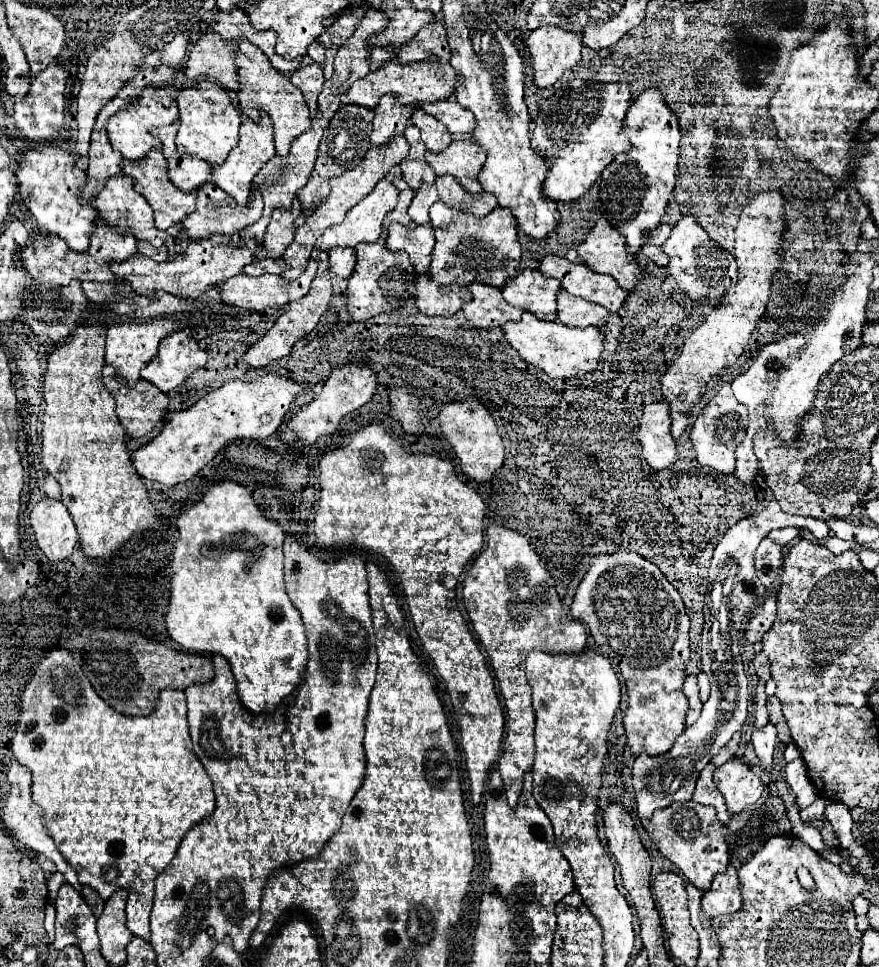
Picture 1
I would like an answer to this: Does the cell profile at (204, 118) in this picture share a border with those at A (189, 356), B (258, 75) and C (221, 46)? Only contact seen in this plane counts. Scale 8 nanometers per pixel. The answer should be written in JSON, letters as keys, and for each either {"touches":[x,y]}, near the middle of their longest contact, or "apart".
{"A":"apart","B":{"touches":[240,111]},"C":{"touches":[212,81]}}

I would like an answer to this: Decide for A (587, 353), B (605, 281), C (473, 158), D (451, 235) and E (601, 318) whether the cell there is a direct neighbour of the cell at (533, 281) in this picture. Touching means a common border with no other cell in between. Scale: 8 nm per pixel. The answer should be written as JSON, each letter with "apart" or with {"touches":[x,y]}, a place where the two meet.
{"A":{"touches":[537,316]},"B":{"touches":[557,278]},"C":"apart","D":{"touches":[511,279]},"E":{"touches":[556,303]}}

